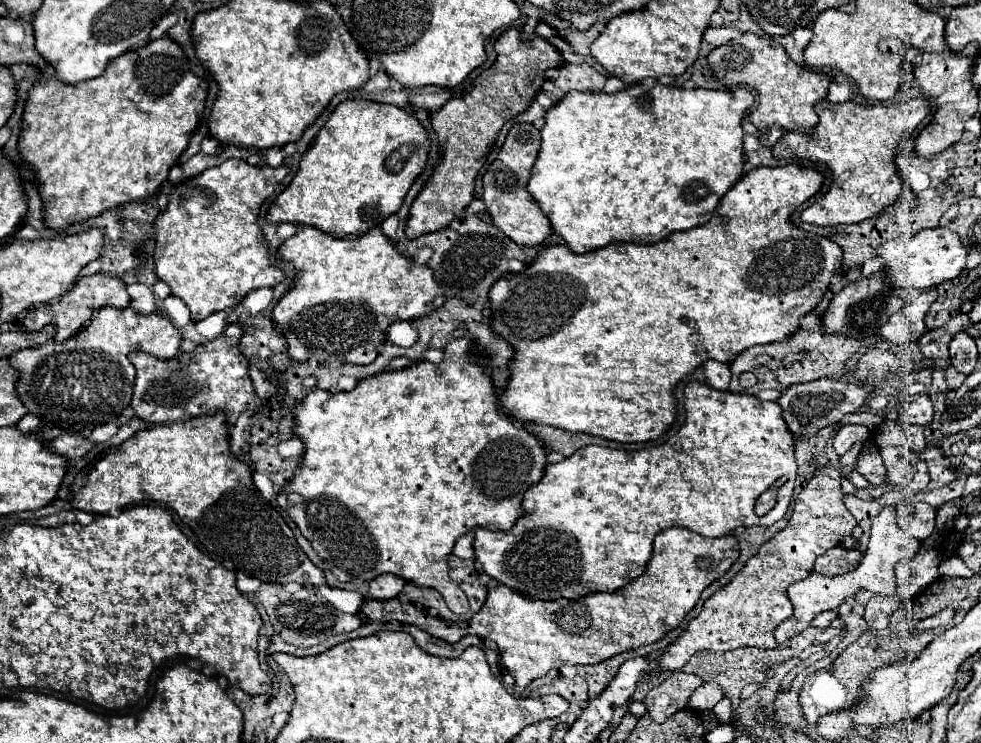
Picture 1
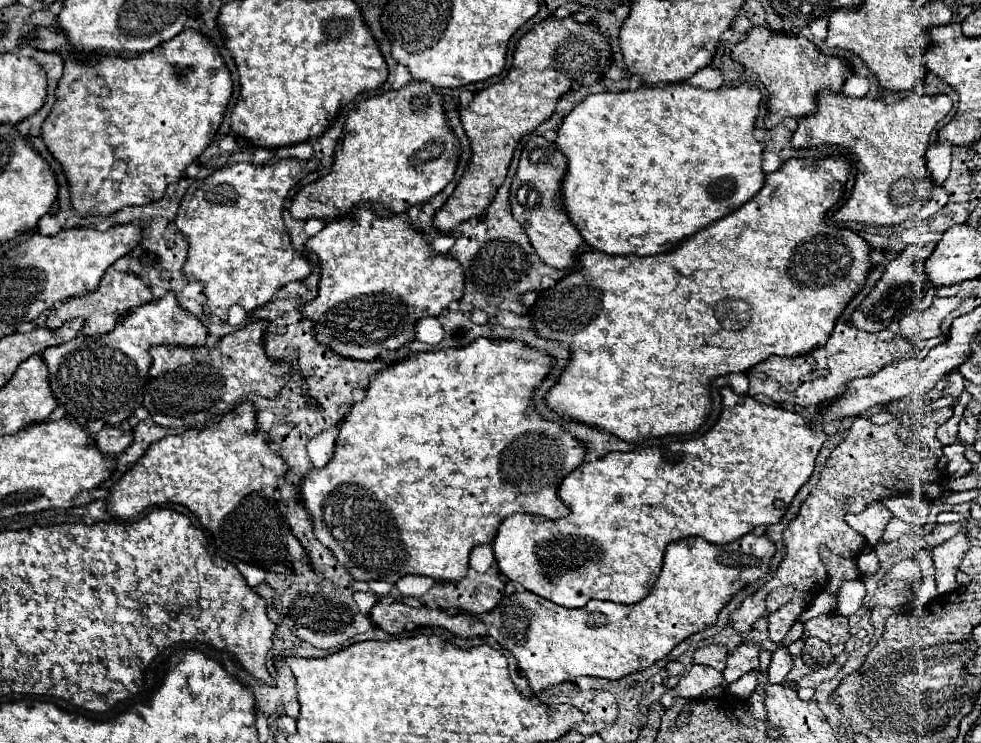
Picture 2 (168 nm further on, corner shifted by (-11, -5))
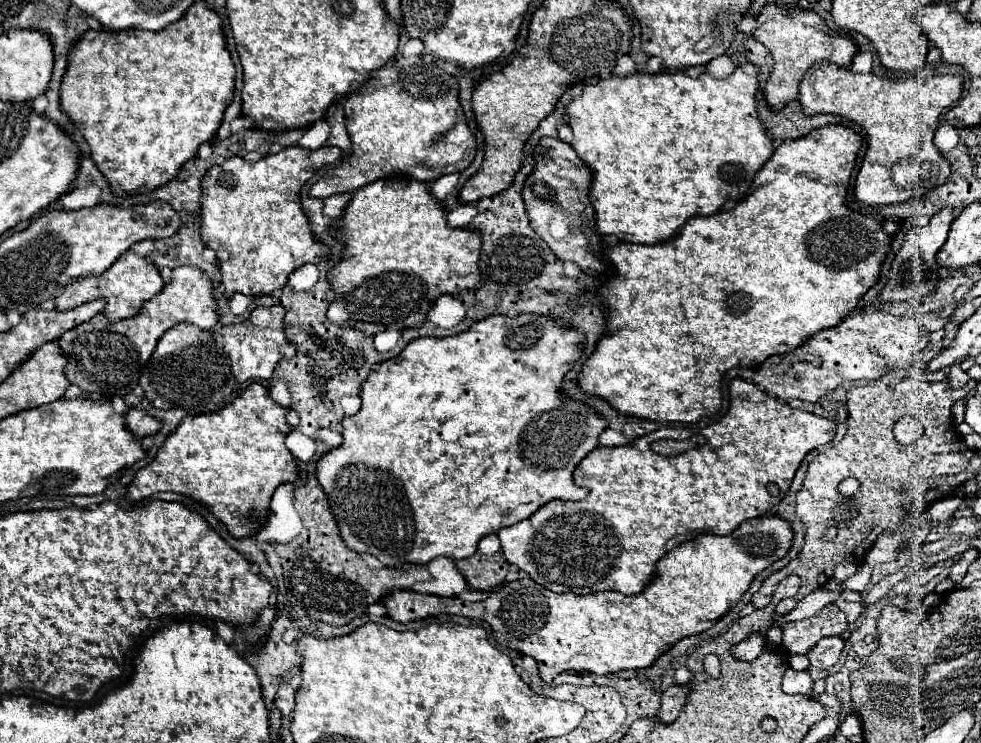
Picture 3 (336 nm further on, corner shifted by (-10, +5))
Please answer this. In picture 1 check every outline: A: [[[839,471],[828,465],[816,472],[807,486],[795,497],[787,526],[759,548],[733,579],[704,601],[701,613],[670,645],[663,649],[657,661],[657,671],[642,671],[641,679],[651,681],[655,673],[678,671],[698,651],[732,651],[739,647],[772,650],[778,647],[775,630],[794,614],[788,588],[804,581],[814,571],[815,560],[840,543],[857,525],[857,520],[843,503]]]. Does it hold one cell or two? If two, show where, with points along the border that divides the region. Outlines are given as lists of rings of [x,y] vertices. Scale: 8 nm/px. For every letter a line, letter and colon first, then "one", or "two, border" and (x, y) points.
A: one

